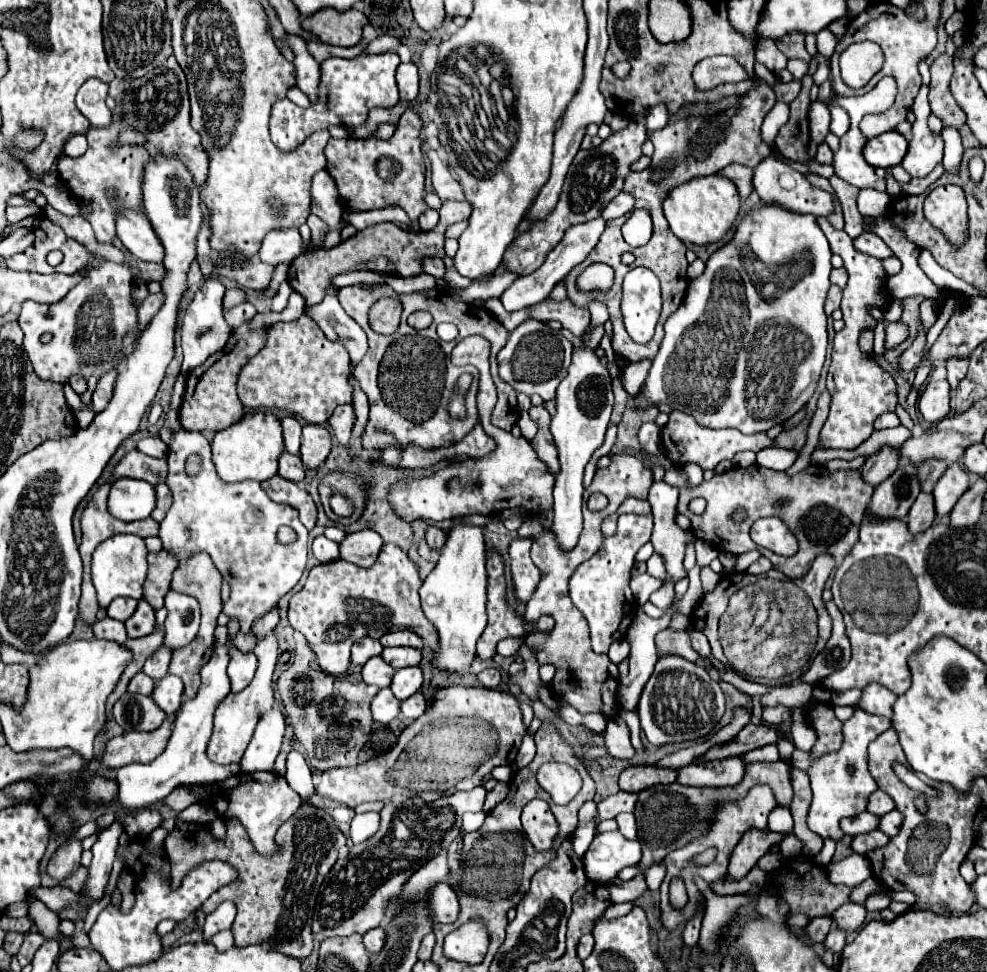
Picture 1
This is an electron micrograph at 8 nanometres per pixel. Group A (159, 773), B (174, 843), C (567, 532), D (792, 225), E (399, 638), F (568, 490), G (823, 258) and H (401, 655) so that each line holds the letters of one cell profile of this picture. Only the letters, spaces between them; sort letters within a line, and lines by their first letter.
A
B
C F
D G
E
H

